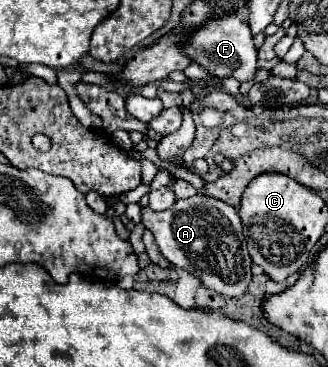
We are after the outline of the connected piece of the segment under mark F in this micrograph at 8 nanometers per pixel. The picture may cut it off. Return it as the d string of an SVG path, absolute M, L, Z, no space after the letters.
M236 16L214 20L208 22L206 26L200 26L190 38L190 42L186 42L184 52L190 54L194 62L210 70L210 74L220 78L232 76L238 82L252 82L258 70L258 50L254 48L254 38L250 34L250 28L246 22L238 20Z

